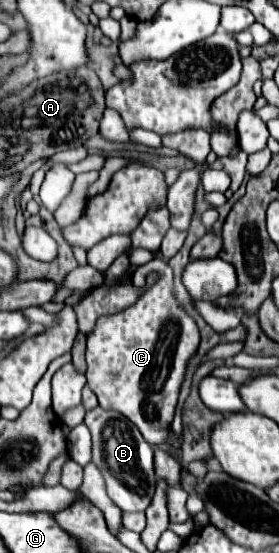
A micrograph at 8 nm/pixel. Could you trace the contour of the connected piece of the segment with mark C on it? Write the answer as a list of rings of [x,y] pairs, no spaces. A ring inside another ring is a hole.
[[[153,258],[135,272],[133,284],[143,286],[143,280],[151,272],[159,274],[155,286],[147,288],[135,306],[121,314],[99,318],[95,330],[87,336],[87,386],[97,394],[101,408],[127,416],[151,446],[171,444],[181,450],[171,422],[187,360],[199,346],[199,328],[173,296],[173,272],[169,264]]]

